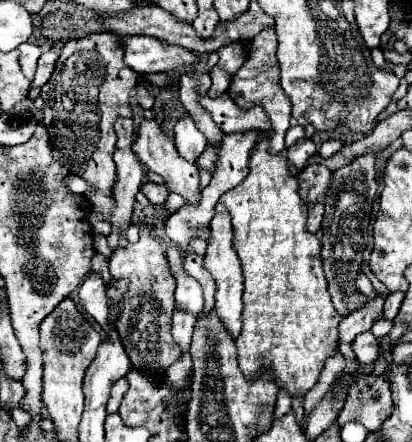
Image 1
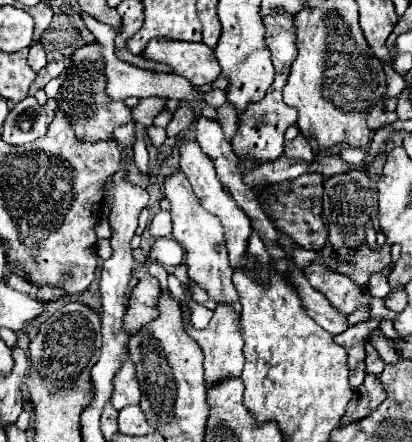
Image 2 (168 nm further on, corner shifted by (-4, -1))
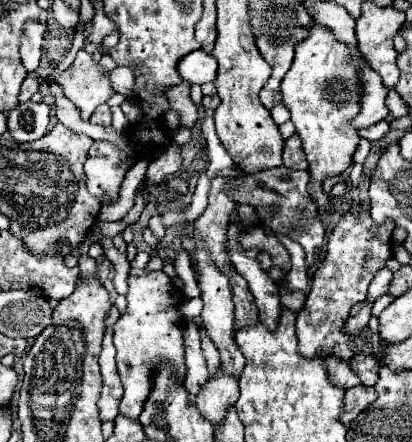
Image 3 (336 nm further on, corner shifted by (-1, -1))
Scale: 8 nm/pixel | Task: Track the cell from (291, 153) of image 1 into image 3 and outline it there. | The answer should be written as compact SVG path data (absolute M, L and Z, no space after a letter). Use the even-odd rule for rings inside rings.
M293 134L289 140L285 140L283 164L287 168L293 168L293 170L307 170L309 168L309 164L305 162L305 154L303 154L303 148L301 148L301 140L297 138L297 134Z

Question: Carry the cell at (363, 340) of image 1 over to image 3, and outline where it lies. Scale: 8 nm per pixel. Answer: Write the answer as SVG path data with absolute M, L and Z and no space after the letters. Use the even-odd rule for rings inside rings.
M355 354L351 362L353 362L353 372L361 378L365 386L373 386L377 382L377 370L379 370L377 358L367 354Z

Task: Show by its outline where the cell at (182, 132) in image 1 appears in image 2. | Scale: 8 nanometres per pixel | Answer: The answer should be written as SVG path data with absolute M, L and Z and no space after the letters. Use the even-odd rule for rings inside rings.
M188 142L184 146L180 146L180 168L186 174L188 182L192 184L194 194L200 198L202 206L220 218L222 228L224 228L224 238L226 238L226 248L228 248L228 258L230 258L230 266L236 270L236 266L244 266L244 246L248 246L248 238L252 234L252 226L248 216L236 206L236 202L232 200L230 194L226 194L222 190L222 184L216 176L216 170L212 166L212 160L200 150L198 142Z

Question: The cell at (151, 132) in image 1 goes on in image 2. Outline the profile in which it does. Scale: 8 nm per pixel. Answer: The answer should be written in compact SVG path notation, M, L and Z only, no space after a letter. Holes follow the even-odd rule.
M174 172L166 180L164 188L166 188L164 194L166 194L166 198L168 198L170 206L172 206L170 208L172 224L174 224L172 236L186 250L188 276L208 294L210 300L214 300L216 304L228 302L228 306L232 306L236 312L240 312L242 306L238 302L238 292L236 292L236 288L232 284L232 268L228 264L228 250L226 250L224 232L222 232L220 220L202 208L200 200L192 192L192 186L188 184L184 172Z

